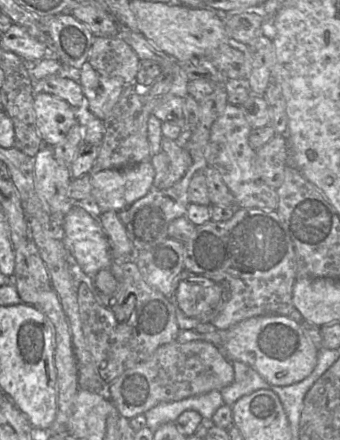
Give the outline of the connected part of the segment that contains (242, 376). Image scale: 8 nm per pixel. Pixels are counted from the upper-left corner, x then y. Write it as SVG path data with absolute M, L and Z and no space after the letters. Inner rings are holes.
M231 361L231 363L235 371L234 382L219 391L225 405L232 406L241 397L262 388L276 387L275 385L269 384L248 365L238 361Z

